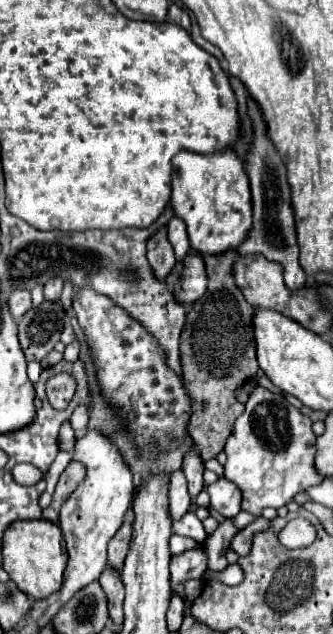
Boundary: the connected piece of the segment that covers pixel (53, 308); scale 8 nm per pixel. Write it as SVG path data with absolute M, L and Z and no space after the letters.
M43 301L39 307L29 309L19 321L19 343L27 361L41 361L59 341L65 309L59 301Z

